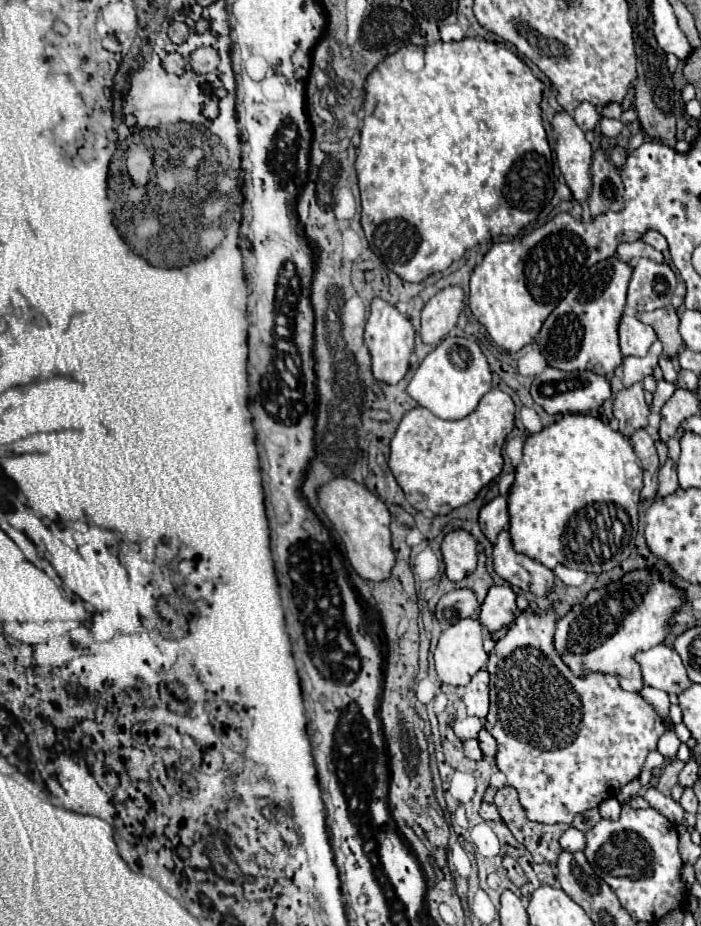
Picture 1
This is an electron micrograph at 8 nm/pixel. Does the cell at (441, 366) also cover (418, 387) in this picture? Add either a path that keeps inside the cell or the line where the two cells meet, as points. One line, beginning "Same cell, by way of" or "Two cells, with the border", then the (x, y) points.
Same cell, by way of (421, 380)

